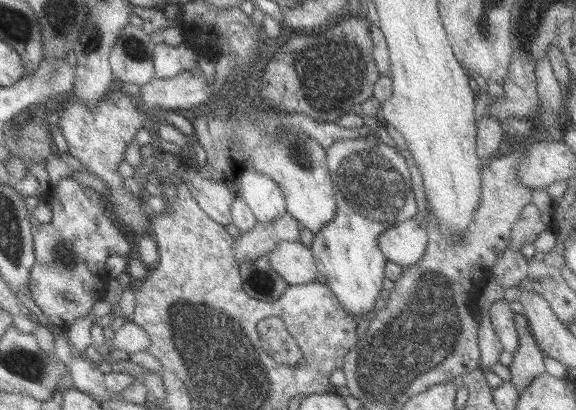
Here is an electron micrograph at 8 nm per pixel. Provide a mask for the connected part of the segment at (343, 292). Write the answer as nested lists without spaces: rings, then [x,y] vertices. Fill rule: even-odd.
[[[373,134],[331,143],[325,151],[325,164],[336,197],[336,211],[332,220],[313,234],[309,249],[318,273],[324,277],[323,285],[328,287],[342,311],[360,320],[374,310],[374,302],[382,289],[387,261],[376,245],[378,234],[416,215],[410,175],[398,151],[387,147]]]

